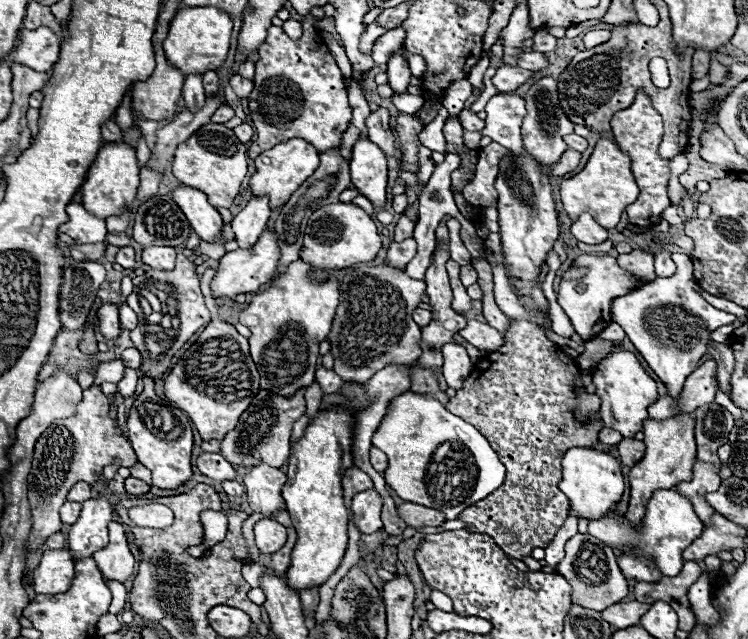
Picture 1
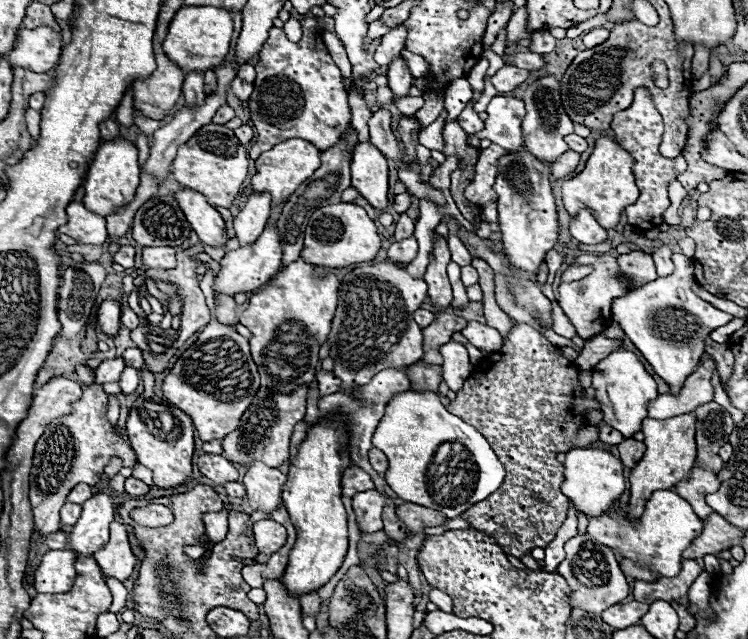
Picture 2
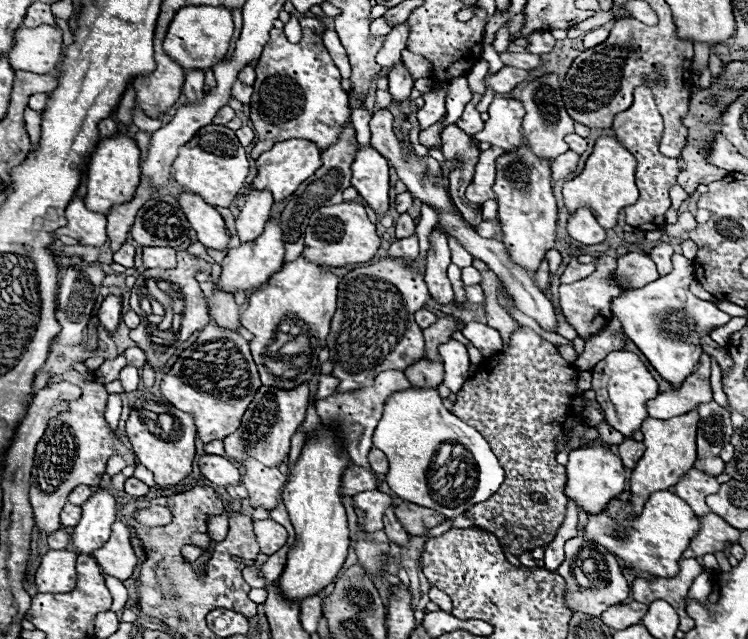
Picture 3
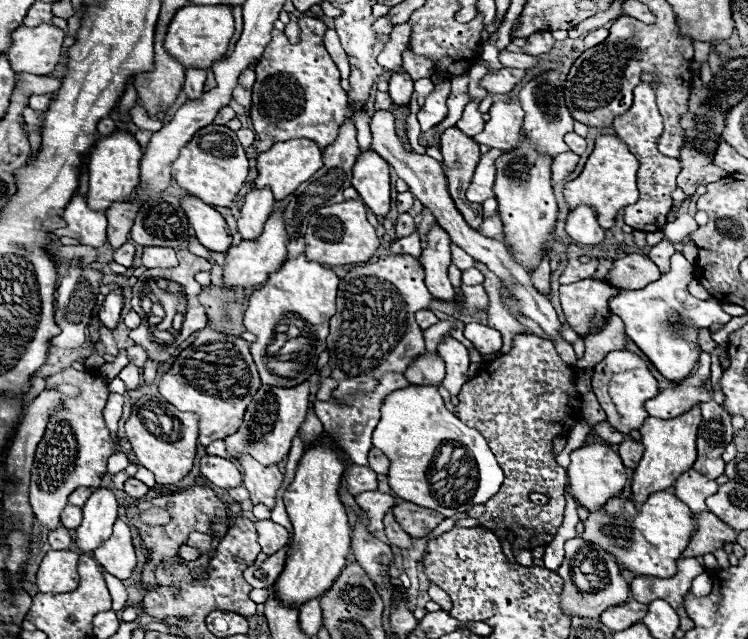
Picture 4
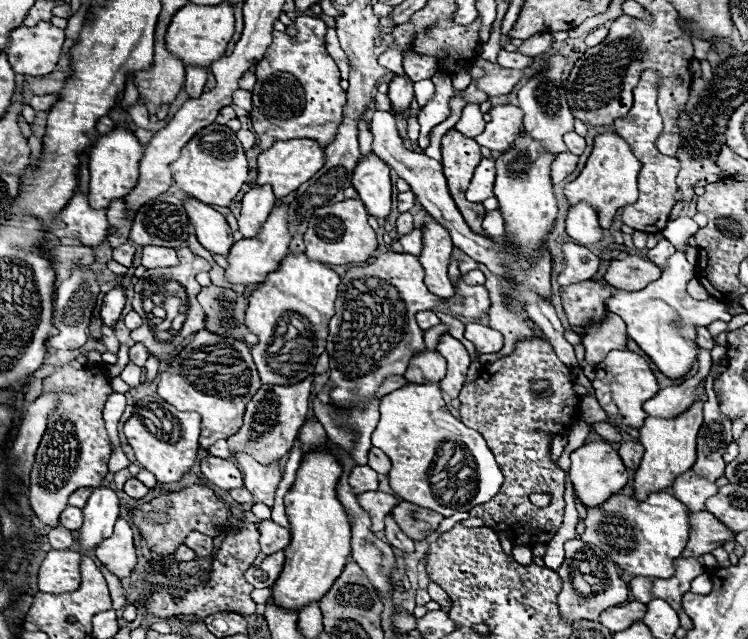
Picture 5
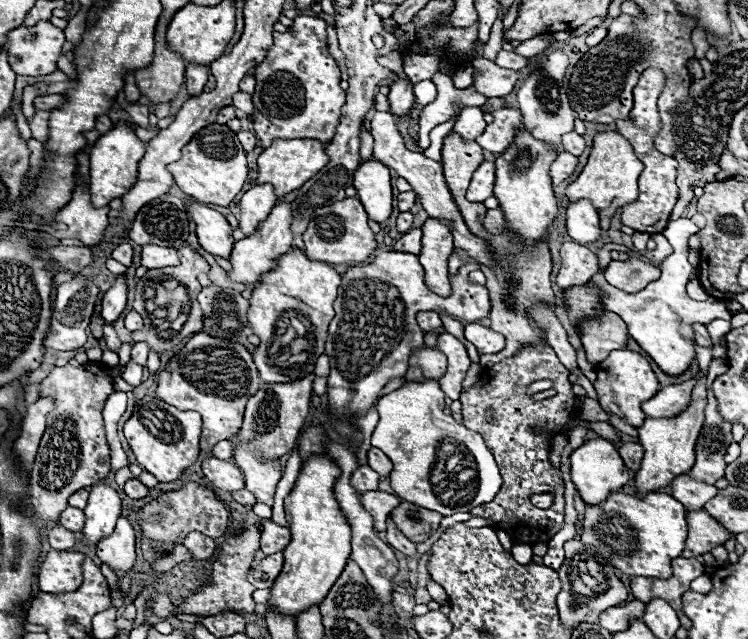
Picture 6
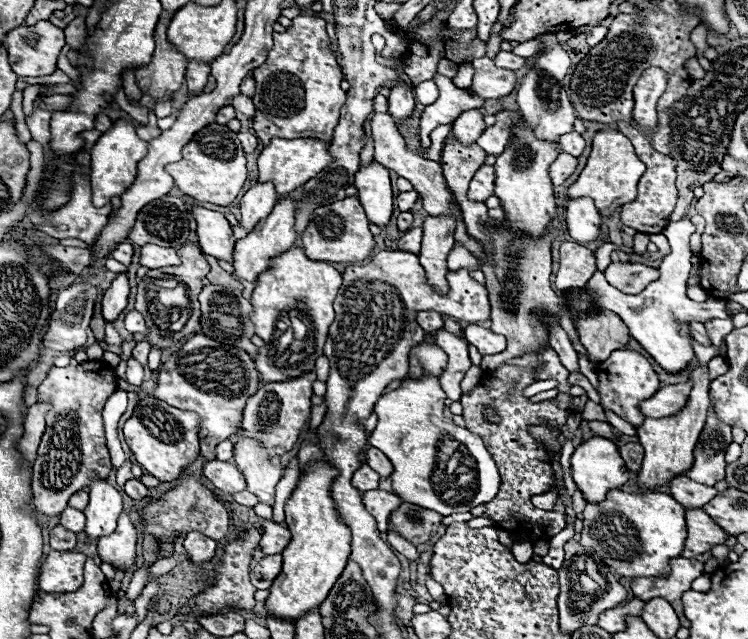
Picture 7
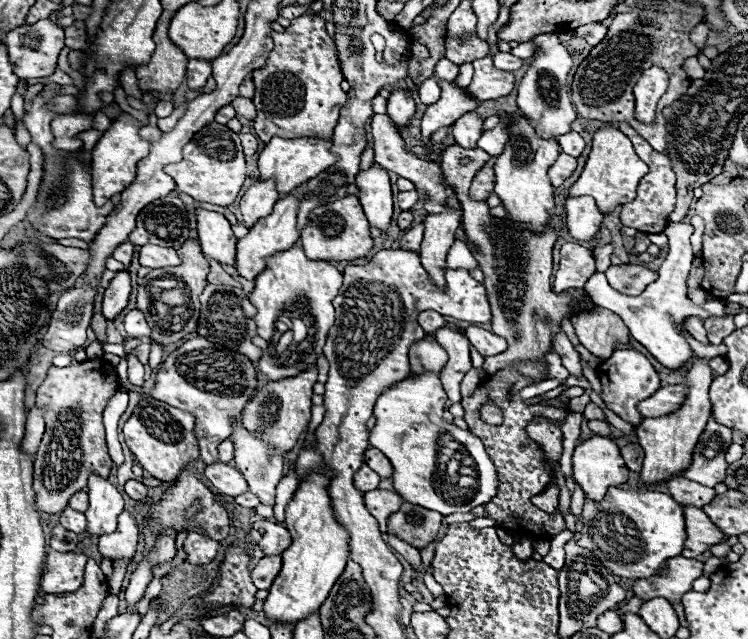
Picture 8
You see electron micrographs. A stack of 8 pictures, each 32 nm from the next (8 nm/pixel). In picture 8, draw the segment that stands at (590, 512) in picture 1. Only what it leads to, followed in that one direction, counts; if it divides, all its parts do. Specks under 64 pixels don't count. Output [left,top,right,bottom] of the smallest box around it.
[572,436,630,502]

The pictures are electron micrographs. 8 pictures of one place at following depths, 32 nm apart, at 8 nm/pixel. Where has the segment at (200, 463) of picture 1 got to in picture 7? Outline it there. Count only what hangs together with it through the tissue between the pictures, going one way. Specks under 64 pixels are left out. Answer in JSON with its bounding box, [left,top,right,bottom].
[204,460,246,494]

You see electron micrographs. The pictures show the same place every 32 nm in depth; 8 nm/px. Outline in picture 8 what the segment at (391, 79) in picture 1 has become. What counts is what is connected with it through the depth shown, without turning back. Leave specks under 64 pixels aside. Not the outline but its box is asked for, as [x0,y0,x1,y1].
[388,90,414,128]

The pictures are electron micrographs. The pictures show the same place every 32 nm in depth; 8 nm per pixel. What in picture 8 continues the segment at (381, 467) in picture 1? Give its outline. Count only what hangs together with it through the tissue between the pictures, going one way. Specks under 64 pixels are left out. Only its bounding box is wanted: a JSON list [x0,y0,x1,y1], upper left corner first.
[364,448,392,478]

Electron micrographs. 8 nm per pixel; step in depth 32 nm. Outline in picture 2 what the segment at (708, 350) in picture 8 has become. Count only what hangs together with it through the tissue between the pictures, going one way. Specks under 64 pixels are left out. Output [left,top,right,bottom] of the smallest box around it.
[648,358,714,420]

